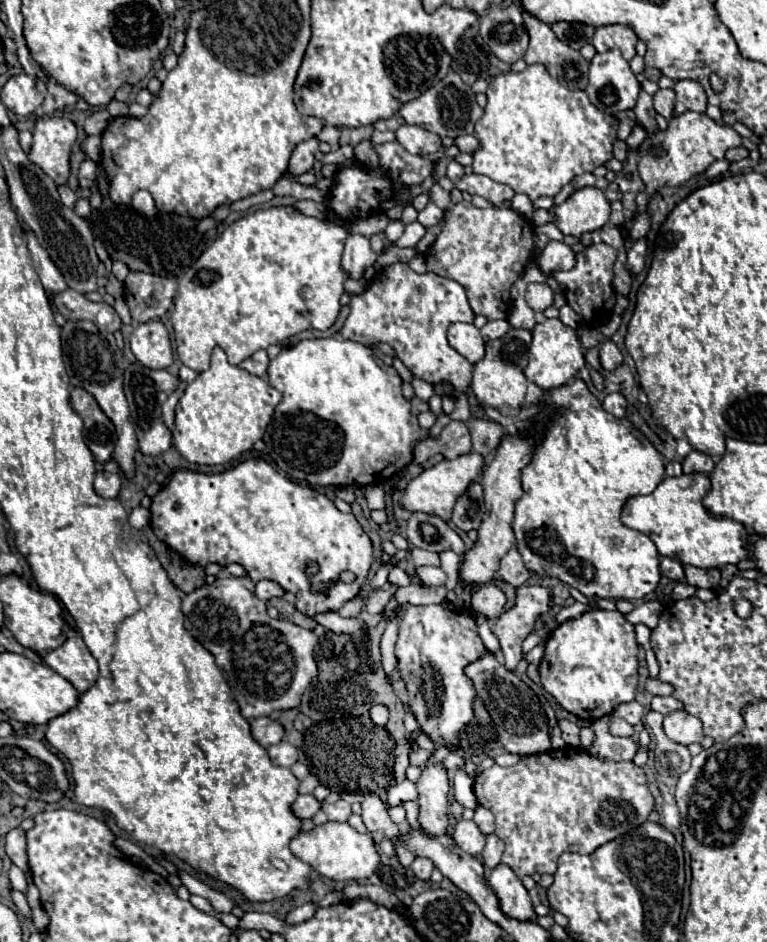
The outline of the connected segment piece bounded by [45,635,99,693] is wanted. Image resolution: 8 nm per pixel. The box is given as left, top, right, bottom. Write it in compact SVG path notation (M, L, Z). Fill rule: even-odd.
M79 635L67 639L61 647L47 653L45 663L55 673L59 673L69 683L73 683L73 687L79 693L89 691L99 677L97 659L89 653L87 645L83 643L83 639Z

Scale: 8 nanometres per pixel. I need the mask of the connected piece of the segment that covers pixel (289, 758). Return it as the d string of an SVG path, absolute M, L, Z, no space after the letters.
M281 741L281 743L277 743L277 745L271 745L267 751L269 751L271 761L273 761L275 765L281 765L281 767L291 767L291 765L297 761L297 757L299 757L297 747L293 747L293 745L287 743L287 741Z

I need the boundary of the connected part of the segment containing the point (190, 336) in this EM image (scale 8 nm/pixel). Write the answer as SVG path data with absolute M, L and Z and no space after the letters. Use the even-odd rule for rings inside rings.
M293 207L257 209L255 213L229 225L179 281L175 307L171 313L179 361L201 373L209 369L211 351L219 345L227 353L231 365L241 365L255 351L281 343L299 331L329 329L341 309L339 299L345 283L341 253L347 235L347 225L305 217Z

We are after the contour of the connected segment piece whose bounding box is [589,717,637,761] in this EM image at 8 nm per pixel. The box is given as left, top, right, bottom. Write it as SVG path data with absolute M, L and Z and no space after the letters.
M603 717L601 721L593 721L595 743L589 749L589 753L595 757L605 757L605 759L613 759L613 761L633 759L635 751L637 751L637 743L627 737L609 735L605 729L605 721L607 721L607 717Z

